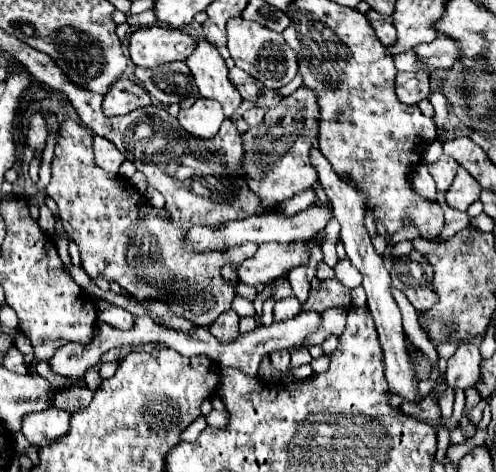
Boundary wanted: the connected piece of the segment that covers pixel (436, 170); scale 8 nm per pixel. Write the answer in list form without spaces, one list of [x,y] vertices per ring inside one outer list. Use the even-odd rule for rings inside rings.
[[[446,159],[444,163],[434,163],[428,167],[428,171],[432,173],[434,181],[436,181],[436,189],[440,193],[444,193],[450,185],[452,185],[452,179],[456,177],[456,169],[460,165],[454,161],[454,159]]]

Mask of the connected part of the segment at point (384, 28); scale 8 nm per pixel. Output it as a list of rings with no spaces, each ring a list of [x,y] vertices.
[[[380,19],[380,21],[370,21],[378,39],[382,41],[382,45],[388,49],[392,47],[392,43],[396,43],[396,27],[392,27],[392,23],[388,19]]]

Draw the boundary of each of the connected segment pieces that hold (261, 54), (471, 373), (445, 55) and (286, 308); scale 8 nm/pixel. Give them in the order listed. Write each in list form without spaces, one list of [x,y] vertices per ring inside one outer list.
[[[242,17],[230,19],[226,23],[226,31],[228,31],[228,51],[236,67],[242,67],[246,73],[254,75],[256,79],[260,79],[264,85],[272,89],[280,89],[296,77],[298,73],[296,53],[286,45],[280,33],[268,31],[268,27],[260,27],[260,23],[252,23]]]
[[[462,343],[446,363],[446,381],[452,389],[468,389],[476,385],[480,375],[480,351],[474,343]]]
[[[438,37],[432,43],[418,45],[416,55],[430,67],[430,69],[450,69],[456,61],[460,61],[460,51],[456,51],[456,43],[452,39]]]
[[[286,297],[276,301],[274,305],[274,321],[282,321],[282,319],[292,319],[300,313],[300,301],[296,301],[294,297]]]

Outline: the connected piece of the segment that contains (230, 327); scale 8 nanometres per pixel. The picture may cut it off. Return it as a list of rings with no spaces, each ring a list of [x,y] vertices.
[[[224,311],[210,327],[210,333],[220,341],[220,343],[230,343],[234,341],[240,333],[238,333],[238,315],[236,311]]]

